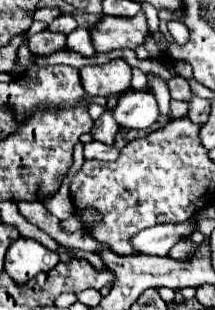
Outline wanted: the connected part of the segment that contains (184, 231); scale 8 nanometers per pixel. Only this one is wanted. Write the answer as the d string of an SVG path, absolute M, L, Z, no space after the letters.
M193 218L183 224L157 224L153 228L141 230L139 234L131 236L129 242L135 252L167 256L169 250L179 242L179 238L191 234L195 228L197 226L195 226Z

